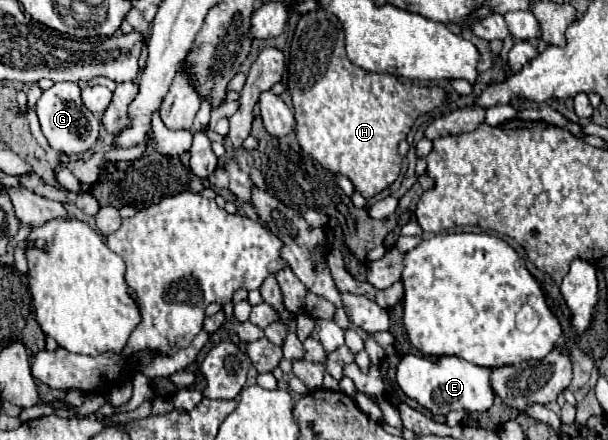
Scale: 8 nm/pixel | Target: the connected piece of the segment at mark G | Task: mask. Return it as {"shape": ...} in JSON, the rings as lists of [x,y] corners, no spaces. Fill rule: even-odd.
{"shape":[[[56,83],[48,91],[44,91],[36,103],[36,115],[40,119],[40,127],[48,145],[58,153],[84,153],[98,141],[100,119],[84,107],[80,99],[80,87],[76,83]]]}

